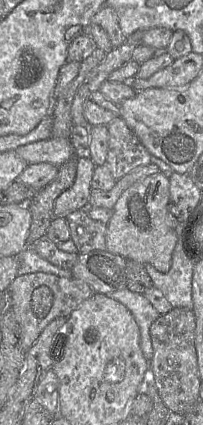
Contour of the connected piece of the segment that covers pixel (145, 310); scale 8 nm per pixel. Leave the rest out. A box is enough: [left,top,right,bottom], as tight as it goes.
[107,288,160,362]

